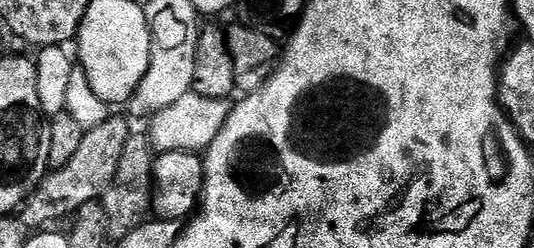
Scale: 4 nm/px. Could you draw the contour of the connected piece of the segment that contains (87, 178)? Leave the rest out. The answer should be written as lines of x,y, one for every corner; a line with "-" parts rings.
112,114
109,115
106,122
85,131
82,146
78,146
74,158
70,158
70,162
66,162
66,166
62,170
64,180
60,180
59,171
49,171
43,182
24,201
22,224
25,229
43,229
47,225
44,224
47,220
60,220
63,216
71,217
86,202
94,202
103,197
104,191
108,189
108,181
118,166
118,158
122,158
122,149
126,147
130,135
128,123
130,120
127,115

